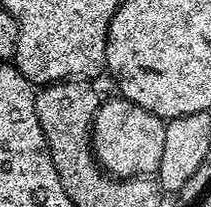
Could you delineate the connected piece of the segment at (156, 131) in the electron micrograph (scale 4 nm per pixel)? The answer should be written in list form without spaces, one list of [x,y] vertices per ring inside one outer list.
[[[121,97],[103,98],[94,114],[92,142],[98,164],[107,175],[115,177],[150,177],[157,172],[164,150],[166,123],[148,109],[140,109]]]

